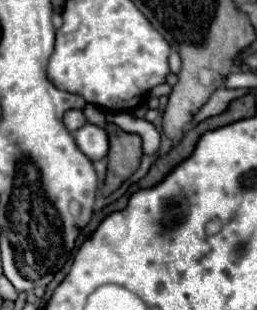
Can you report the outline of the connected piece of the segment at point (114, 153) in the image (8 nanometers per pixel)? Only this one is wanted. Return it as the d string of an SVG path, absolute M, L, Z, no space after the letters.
M114 123L106 125L106 135L110 139L110 153L108 153L108 175L102 193L110 195L140 167L142 139L136 133L122 131Z

